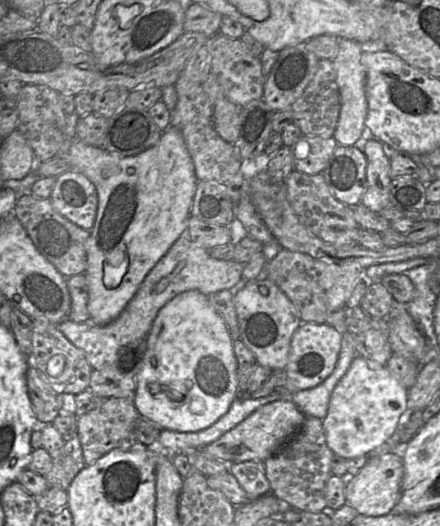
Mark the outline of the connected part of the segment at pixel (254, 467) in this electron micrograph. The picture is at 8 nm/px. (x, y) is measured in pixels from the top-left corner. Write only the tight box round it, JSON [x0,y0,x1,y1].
[227,460,271,500]

